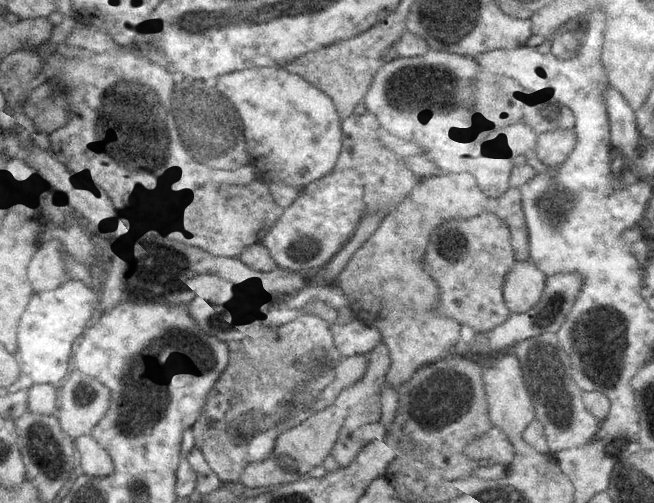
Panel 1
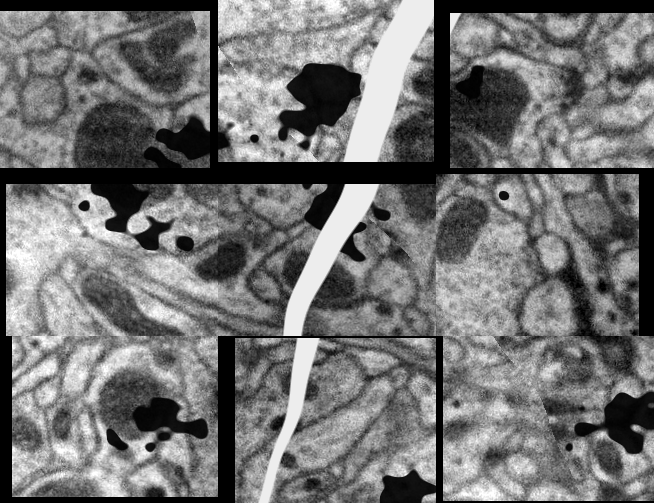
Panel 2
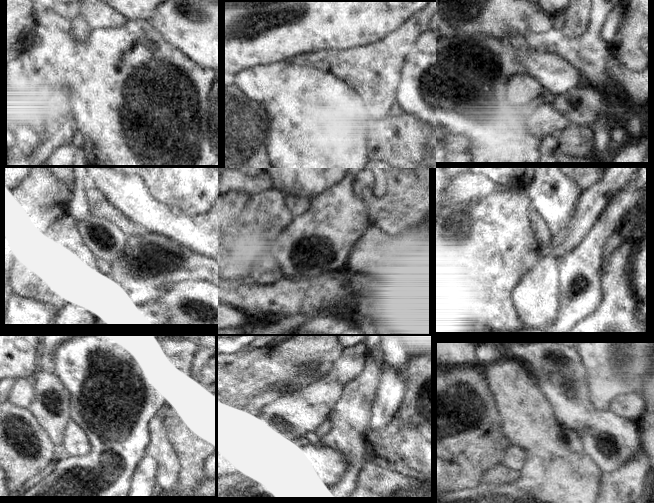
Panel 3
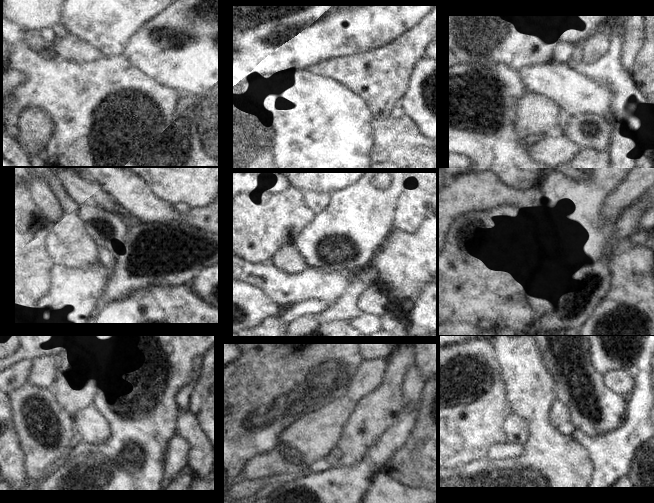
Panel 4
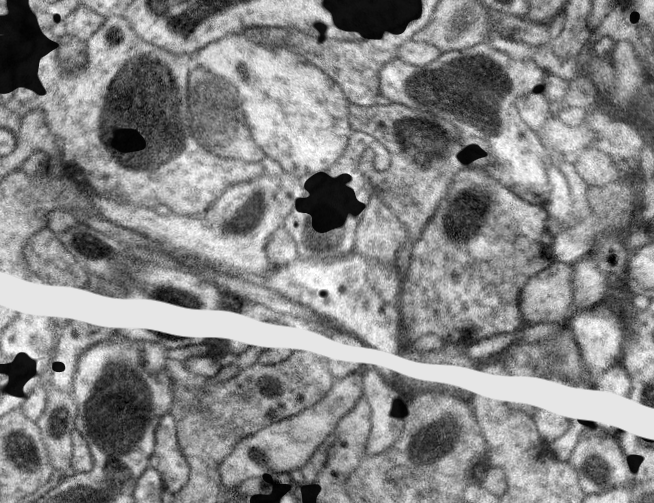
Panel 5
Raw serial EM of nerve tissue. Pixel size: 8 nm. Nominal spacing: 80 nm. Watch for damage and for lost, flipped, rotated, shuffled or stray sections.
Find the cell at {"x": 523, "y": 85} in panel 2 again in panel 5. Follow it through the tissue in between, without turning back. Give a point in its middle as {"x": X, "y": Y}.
{"x": 471, "y": 89}

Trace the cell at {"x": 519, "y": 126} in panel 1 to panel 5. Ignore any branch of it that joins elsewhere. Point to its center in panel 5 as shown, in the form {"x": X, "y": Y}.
{"x": 560, "y": 135}

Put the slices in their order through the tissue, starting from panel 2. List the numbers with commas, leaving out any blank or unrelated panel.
2, 5, 3, 4, 1

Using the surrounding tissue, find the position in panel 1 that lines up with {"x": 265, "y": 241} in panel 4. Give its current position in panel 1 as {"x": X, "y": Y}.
{"x": 232, "y": 239}

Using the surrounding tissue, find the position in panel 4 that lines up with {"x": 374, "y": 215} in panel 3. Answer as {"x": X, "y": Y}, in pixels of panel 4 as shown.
{"x": 396, "y": 213}

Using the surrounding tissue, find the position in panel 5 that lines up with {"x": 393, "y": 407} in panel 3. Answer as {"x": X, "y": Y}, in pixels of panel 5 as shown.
{"x": 384, "y": 448}

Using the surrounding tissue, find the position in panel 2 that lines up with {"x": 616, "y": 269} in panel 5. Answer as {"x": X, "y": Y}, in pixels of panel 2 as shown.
{"x": 605, "y": 278}

